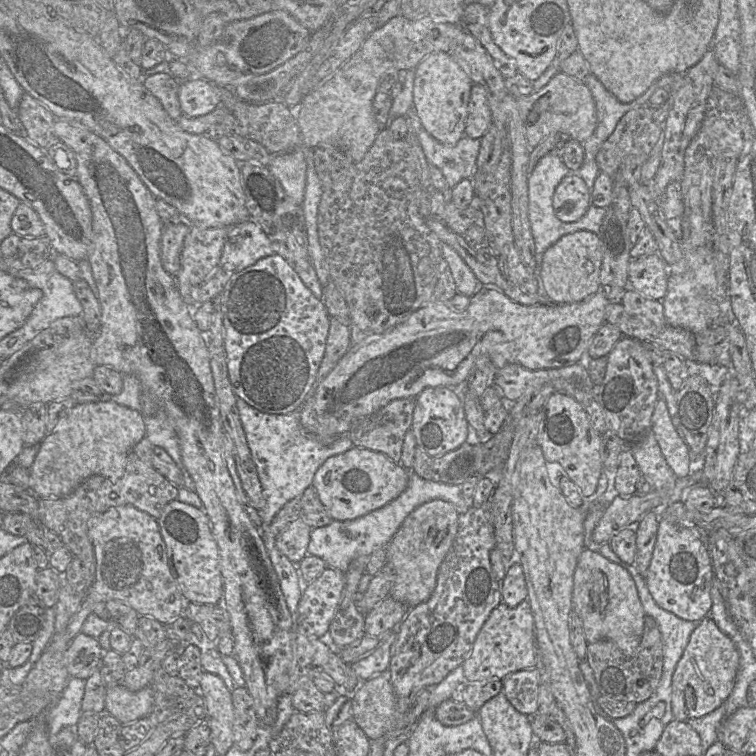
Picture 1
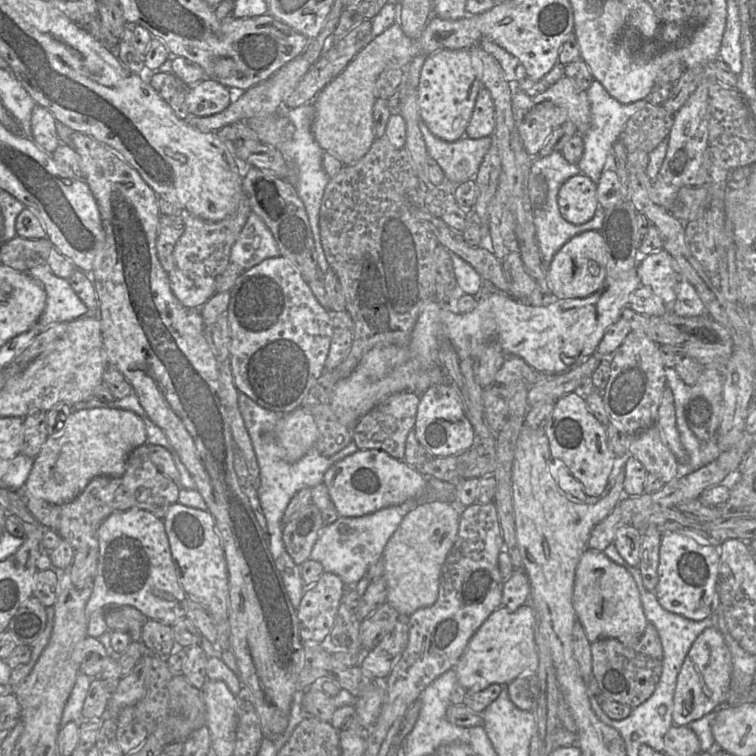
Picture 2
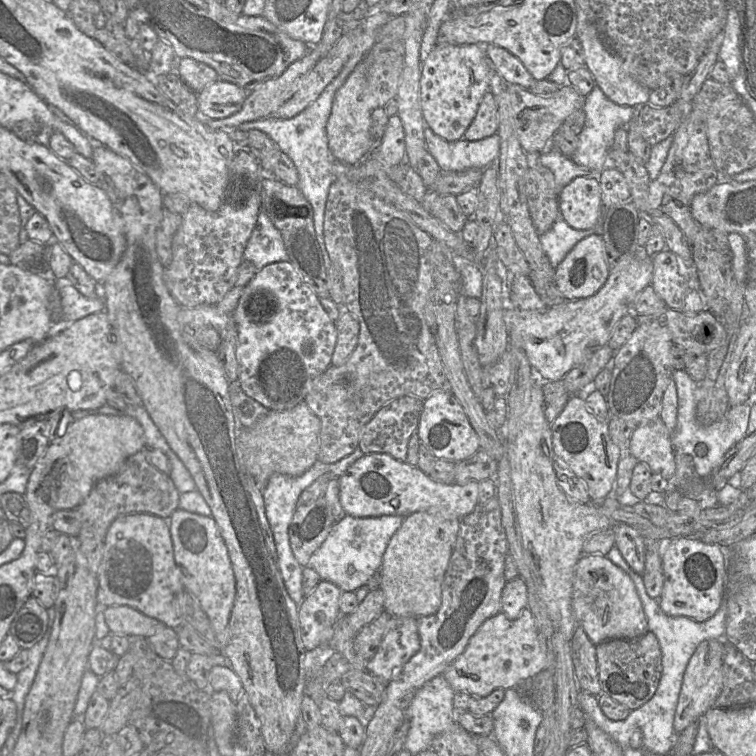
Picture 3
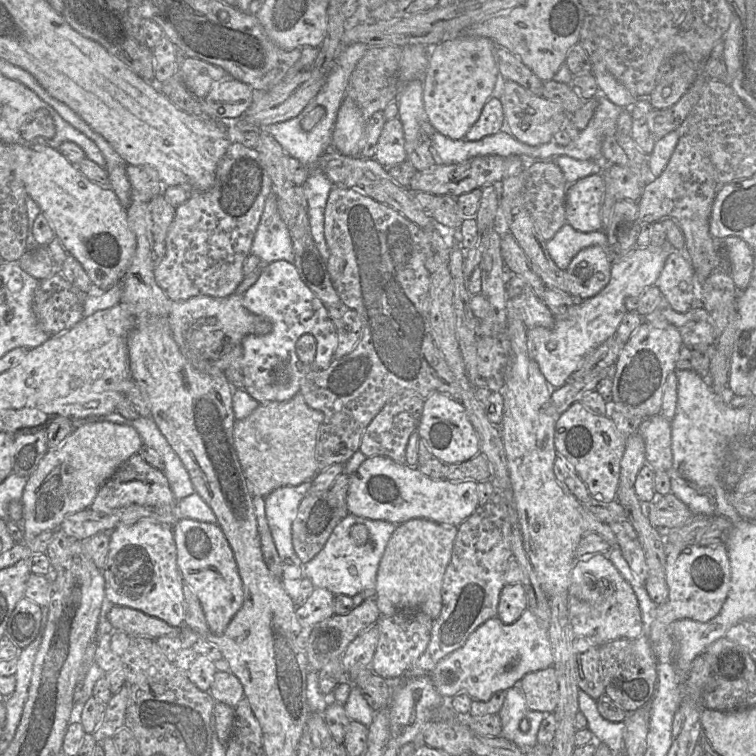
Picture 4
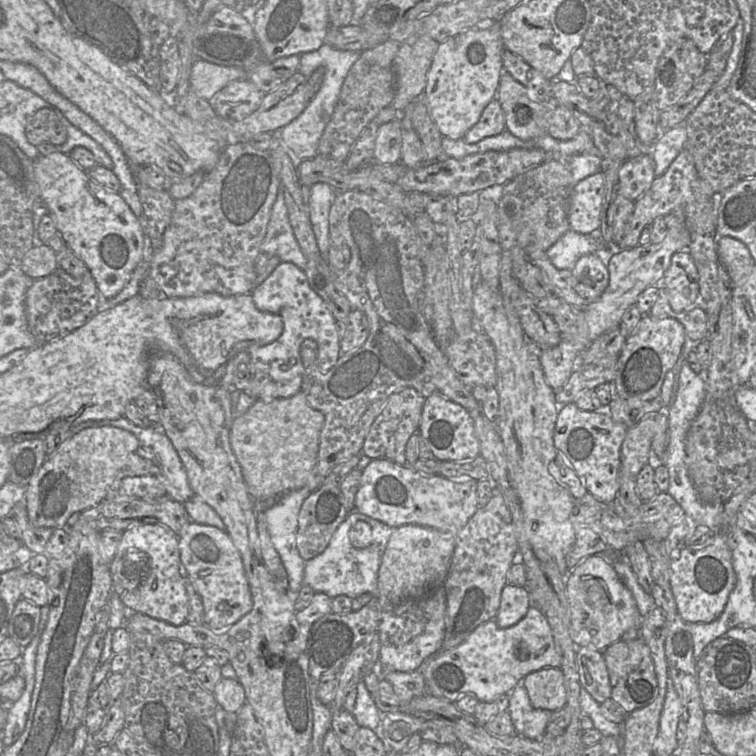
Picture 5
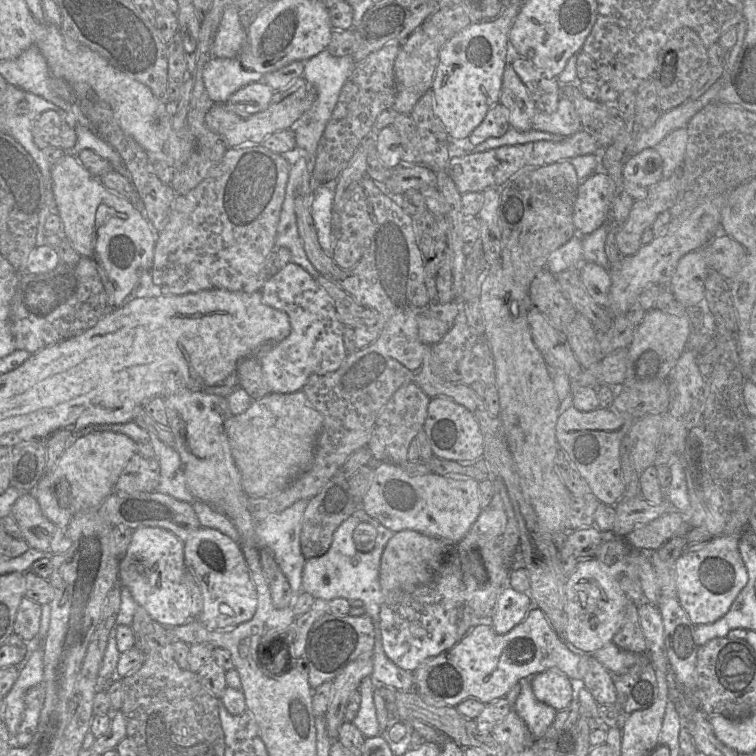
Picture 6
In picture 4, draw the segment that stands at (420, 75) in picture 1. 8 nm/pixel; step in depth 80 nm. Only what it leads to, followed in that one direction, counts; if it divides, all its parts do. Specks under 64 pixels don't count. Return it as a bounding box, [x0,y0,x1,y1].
[422,36,501,140]

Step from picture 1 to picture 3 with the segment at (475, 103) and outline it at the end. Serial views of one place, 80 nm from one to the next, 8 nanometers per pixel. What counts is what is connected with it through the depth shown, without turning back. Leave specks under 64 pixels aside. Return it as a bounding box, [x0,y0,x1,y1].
[464,91,499,141]

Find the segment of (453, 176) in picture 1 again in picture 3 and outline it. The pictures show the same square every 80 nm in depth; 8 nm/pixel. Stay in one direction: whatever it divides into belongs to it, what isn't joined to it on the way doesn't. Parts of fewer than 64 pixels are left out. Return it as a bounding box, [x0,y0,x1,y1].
[425,125,500,172]

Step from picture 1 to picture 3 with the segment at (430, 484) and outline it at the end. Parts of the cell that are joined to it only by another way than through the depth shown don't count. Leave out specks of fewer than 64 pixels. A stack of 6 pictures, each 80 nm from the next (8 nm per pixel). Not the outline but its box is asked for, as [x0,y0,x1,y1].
[307,515,404,592]

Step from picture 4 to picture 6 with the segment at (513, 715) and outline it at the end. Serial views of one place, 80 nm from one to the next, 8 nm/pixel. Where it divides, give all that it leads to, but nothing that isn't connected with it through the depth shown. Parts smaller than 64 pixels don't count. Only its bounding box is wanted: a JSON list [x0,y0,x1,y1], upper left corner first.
[513,676,557,739]

